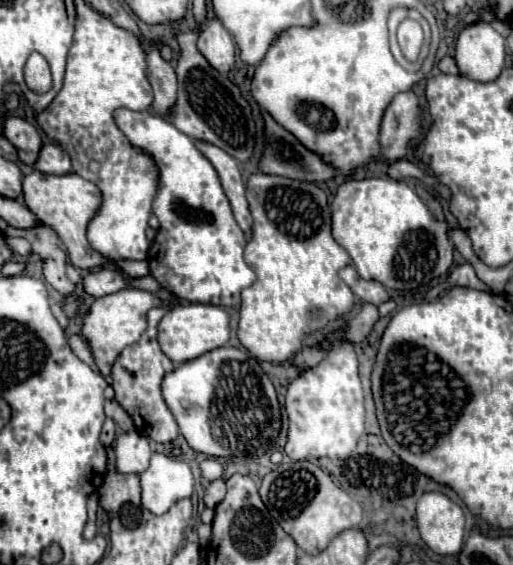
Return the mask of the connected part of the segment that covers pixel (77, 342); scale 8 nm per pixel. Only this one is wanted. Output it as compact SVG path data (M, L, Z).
M71 335L71 337L69 337L69 345L71 345L71 349L75 351L75 355L77 355L79 359L83 359L87 365L95 365L91 351L89 351L87 343L85 343L81 337L77 337L77 335Z

